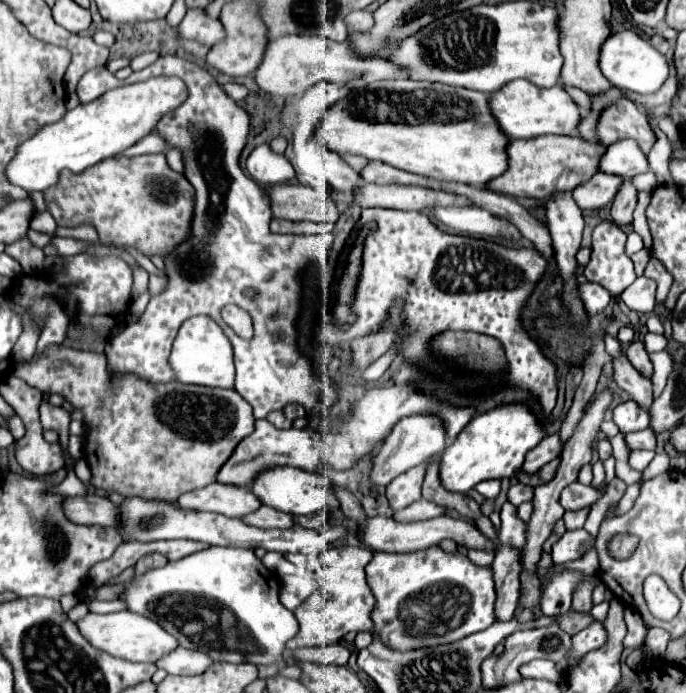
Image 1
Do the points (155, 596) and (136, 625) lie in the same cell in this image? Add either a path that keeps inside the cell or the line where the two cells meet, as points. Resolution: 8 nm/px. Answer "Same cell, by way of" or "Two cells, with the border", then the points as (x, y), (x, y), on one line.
Two cells, with the border (126, 609), (155, 620), (167, 632), (175, 636), (180, 645)

